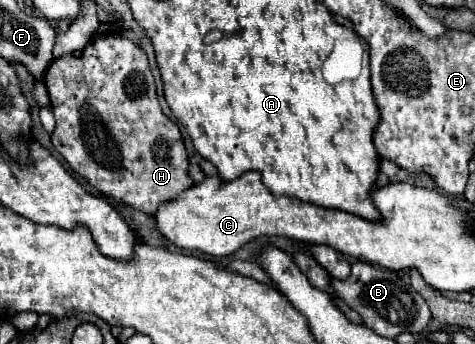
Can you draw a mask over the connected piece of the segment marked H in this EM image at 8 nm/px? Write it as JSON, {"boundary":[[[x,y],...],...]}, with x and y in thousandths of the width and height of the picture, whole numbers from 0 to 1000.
{"boundary":[[[198,96],[168,154],[114,172],[97,206],[97,259],[118,340],[118,375],[109,387],[114,433],[211,561],[261,584],[299,619],[324,619],[345,578],[371,573],[408,538],[396,509],[396,451],[379,375],[337,317],[312,172],[261,102]]]}

